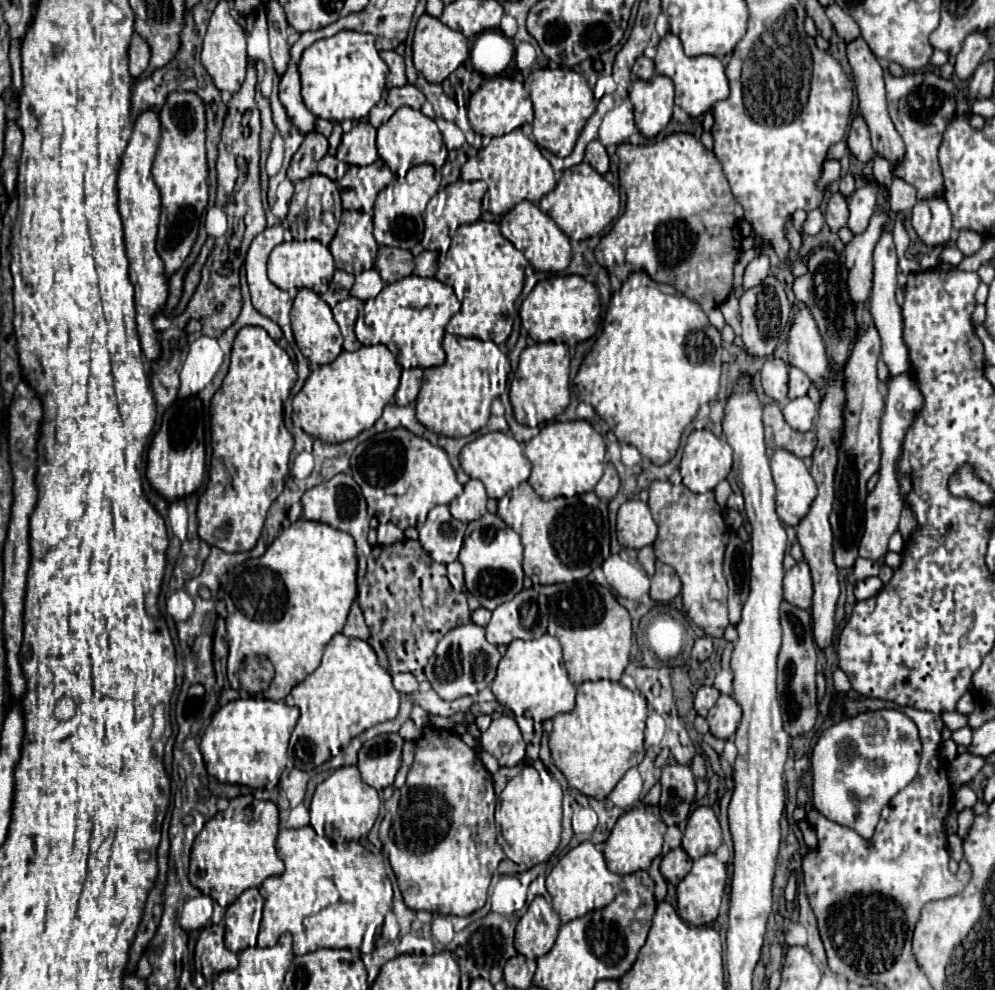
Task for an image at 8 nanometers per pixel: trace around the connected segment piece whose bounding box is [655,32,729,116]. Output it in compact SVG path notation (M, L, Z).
M667 32L667 36L663 36L659 46L657 46L655 70L673 80L673 84L675 84L675 104L681 106L689 116L701 116L717 100L723 100L725 96L729 96L729 84L727 84L723 64L715 56L709 56L709 54L687 56L683 52L681 40L671 32Z

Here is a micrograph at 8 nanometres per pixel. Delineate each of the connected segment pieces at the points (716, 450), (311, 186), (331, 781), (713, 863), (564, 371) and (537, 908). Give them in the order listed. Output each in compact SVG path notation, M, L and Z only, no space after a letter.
M693 430L687 438L681 476L691 492L709 492L731 472L733 450L709 430Z
M313 174L305 180L299 180L295 184L295 192L297 196L299 192L307 194L307 238L319 240L321 244L329 246L339 226L339 216L343 210L337 184L327 176Z
M343 766L317 786L309 807L310 822L308 825L314 829L321 840L355 841L369 834L369 830L373 828L379 816L379 808L381 808L381 800L379 800L377 790L361 780L357 766Z
M715 854L701 856L697 862L693 862L691 872L677 886L677 910L679 910L681 918L693 926L711 924L719 916L725 882L727 882L727 868L723 862L719 862L715 858Z
M533 344L521 352L519 368L511 382L511 406L519 424L543 424L557 418L569 406L569 352L565 344Z
M537 896L529 904L527 912L521 916L515 928L517 952L529 960L535 960L547 954L557 940L559 926L561 926L561 920L551 908L551 904L543 896Z

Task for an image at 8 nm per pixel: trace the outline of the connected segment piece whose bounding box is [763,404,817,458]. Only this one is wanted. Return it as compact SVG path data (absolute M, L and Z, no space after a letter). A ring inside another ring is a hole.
M767 404L763 408L763 426L765 426L765 444L771 448L785 448L797 458L811 456L817 446L815 432L797 432L781 416L777 404Z

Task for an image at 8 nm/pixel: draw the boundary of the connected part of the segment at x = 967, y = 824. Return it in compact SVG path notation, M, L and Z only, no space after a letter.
M967 808L967 810L963 810L961 814L959 814L959 830L957 830L957 836L961 838L961 840L965 840L967 838L967 834L969 834L969 828L971 828L971 824L973 824L973 810L971 808Z

